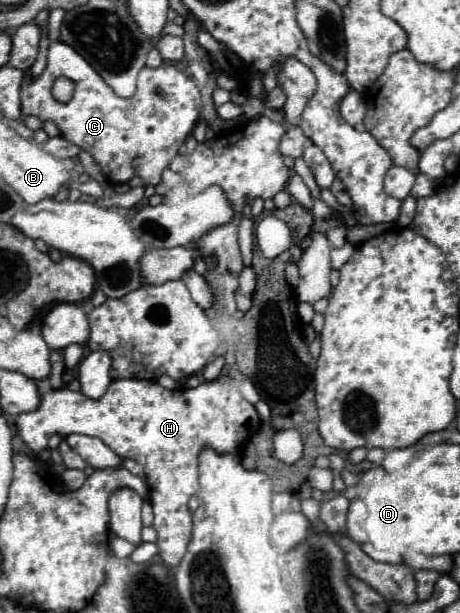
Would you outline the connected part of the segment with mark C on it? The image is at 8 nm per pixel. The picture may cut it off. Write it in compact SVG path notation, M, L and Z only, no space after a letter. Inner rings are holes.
M53 41L49 45L47 53L47 67L39 79L31 79L29 75L25 77L21 85L21 111L23 115L35 115L41 121L53 121L61 135L71 141L73 145L85 149L91 153L91 157L101 165L101 171L107 179L111 179L111 185L117 183L127 183L131 177L139 175L145 185L157 185L161 181L163 169L171 163L171 159L177 155L177 149L185 143L185 139L191 135L197 119L199 119L199 109L201 109L201 93L195 85L195 81L177 69L175 65L163 63L155 69L143 67L137 79L137 93L129 99L123 99L115 95L115 91L103 81L103 77L67 43ZM57 77L69 77L75 81L75 93L69 103L59 103L51 95L51 87Z

